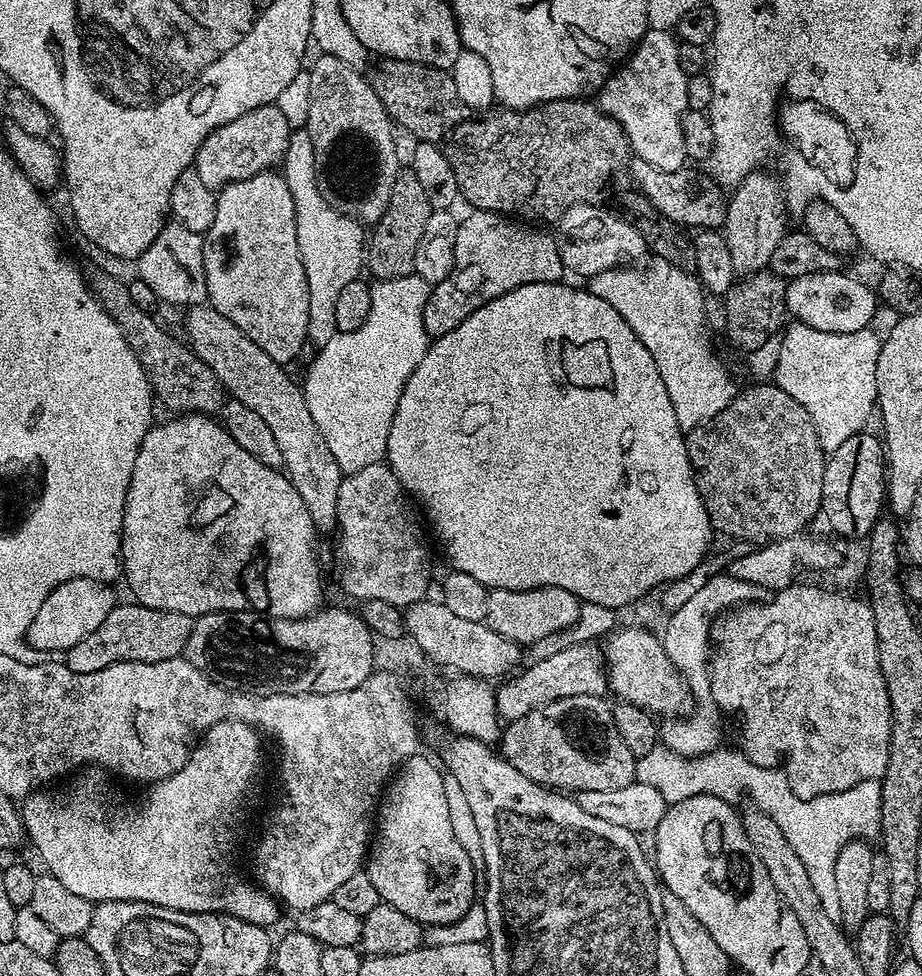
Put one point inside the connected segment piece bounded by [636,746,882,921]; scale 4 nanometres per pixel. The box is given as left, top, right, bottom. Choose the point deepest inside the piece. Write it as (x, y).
(817, 828)

